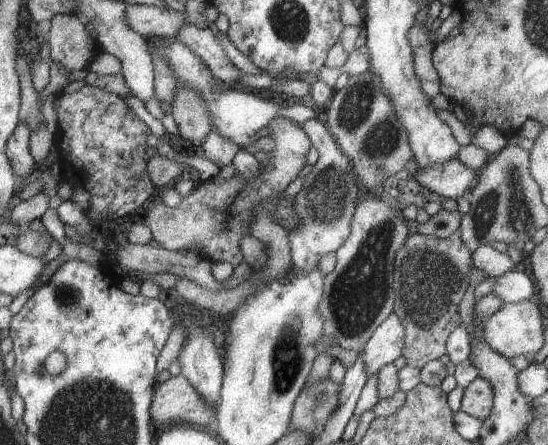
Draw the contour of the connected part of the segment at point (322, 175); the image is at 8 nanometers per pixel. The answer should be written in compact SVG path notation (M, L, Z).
M315 117L302 126L311 137L319 158L312 172L306 176L305 186L294 198L300 228L289 232L289 239L294 267L303 273L311 273L317 269L325 254L339 251L352 235L352 223L361 196L358 188L360 177L352 159L340 148L324 119Z

